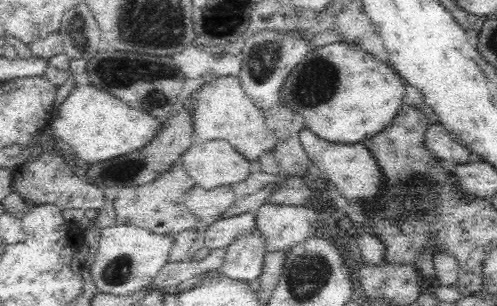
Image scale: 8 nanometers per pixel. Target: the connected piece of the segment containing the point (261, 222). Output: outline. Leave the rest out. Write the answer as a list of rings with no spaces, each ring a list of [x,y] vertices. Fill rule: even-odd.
[[[265,203],[256,211],[256,229],[266,240],[266,251],[277,252],[288,250],[296,243],[306,241],[310,237],[315,227],[310,222],[311,211],[304,206],[295,205],[276,205]]]

